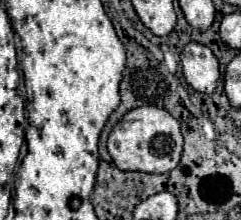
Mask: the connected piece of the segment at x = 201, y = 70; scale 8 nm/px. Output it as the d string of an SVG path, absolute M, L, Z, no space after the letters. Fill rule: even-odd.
M187 43L181 51L181 67L185 81L199 93L211 95L219 83L219 63L209 47Z

